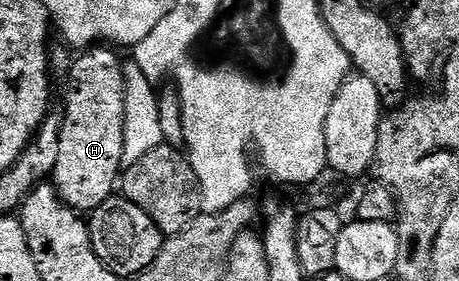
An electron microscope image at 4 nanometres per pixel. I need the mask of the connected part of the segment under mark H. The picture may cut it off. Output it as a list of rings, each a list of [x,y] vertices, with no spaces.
[[[98,44],[78,53],[69,67],[69,99],[61,118],[59,161],[51,184],[65,204],[78,212],[92,212],[114,197],[123,173],[125,62],[116,53],[120,54],[108,45]]]

